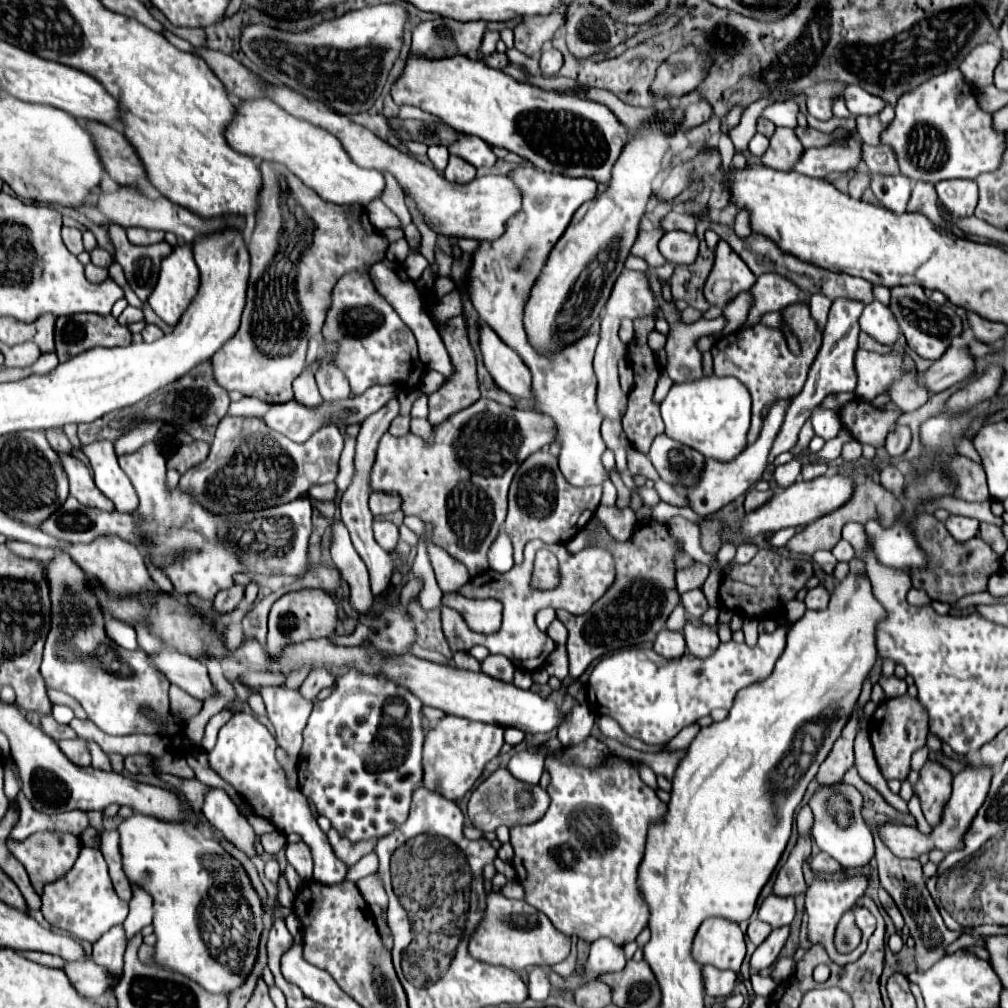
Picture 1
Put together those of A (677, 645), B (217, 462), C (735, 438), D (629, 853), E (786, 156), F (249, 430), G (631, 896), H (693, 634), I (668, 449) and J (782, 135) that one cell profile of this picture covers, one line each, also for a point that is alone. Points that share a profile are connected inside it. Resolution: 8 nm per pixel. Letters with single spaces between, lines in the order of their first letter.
A
B F
C
D G
E J
H
I

